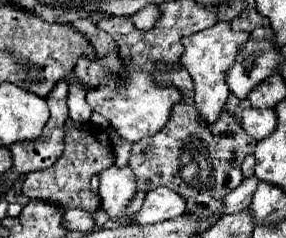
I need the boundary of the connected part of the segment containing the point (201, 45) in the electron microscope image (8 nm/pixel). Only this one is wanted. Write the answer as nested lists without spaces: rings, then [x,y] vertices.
[[[216,23],[210,29],[204,29],[200,33],[194,33],[182,39],[184,53],[180,61],[182,61],[182,67],[186,67],[194,79],[194,89],[196,89],[194,101],[196,101],[200,117],[208,123],[214,123],[220,111],[226,107],[226,99],[230,93],[226,85],[226,71],[234,63],[240,47],[248,41],[248,37],[250,37],[248,31],[232,31],[230,23]]]

